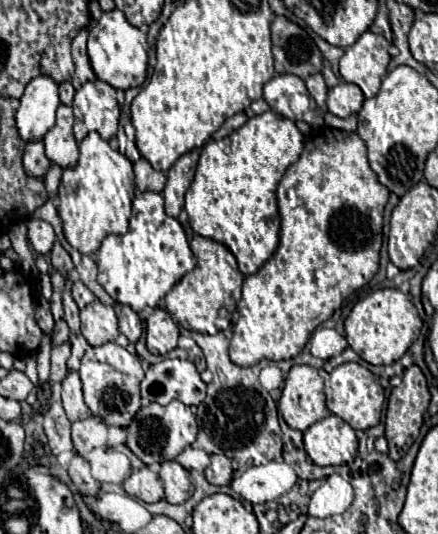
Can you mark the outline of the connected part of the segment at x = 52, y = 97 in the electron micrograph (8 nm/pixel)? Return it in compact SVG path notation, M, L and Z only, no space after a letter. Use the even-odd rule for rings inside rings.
M45 74L33 78L27 84L17 108L17 128L21 138L27 142L33 138L43 138L53 128L55 110L59 104L59 84Z

